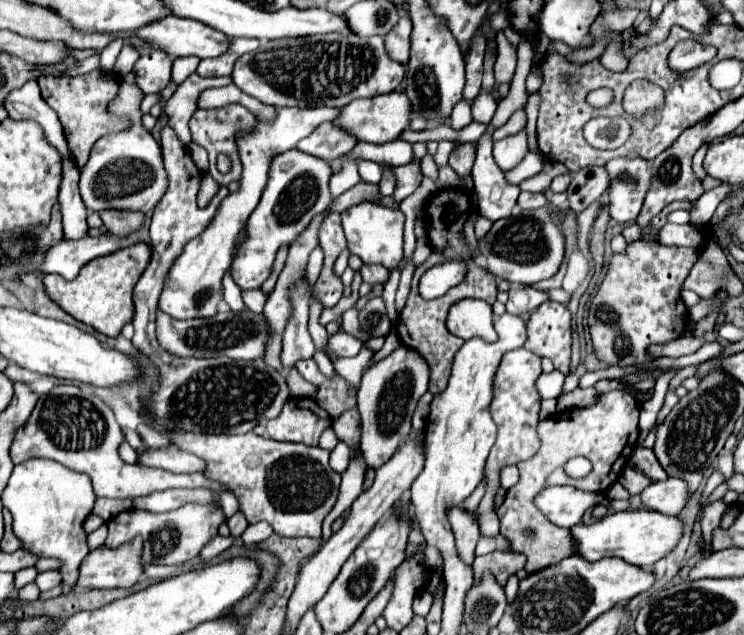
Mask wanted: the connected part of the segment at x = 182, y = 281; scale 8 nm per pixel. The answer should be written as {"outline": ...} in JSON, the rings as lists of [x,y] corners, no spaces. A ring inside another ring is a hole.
{"outline":[[[282,107],[276,109],[276,117],[272,121],[264,121],[256,117],[256,125],[250,131],[236,133],[238,155],[242,161],[240,189],[236,193],[230,193],[220,203],[210,225],[198,237],[194,237],[194,241],[186,245],[186,251],[174,263],[174,269],[170,269],[170,277],[166,279],[166,285],[158,301],[158,307],[164,313],[174,315],[176,319],[212,317],[218,313],[218,305],[222,301],[222,277],[232,265],[232,253],[234,253],[234,245],[238,245],[238,235],[262,197],[274,157],[294,149],[300,139],[308,137],[320,123],[332,121],[336,115],[338,109],[326,109],[326,107],[318,107],[318,109]]]}

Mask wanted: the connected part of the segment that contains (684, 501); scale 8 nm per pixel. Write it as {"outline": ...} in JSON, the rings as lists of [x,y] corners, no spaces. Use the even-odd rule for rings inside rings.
{"outline":[[[670,477],[666,481],[656,481],[642,491],[642,503],[648,509],[662,511],[666,515],[678,515],[690,501],[688,483],[678,477]]]}

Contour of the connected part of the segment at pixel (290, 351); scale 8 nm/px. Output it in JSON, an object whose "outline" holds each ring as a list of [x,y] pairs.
{"outline":[[[302,279],[300,285],[292,289],[292,315],[282,335],[280,361],[284,365],[284,371],[290,371],[298,361],[310,359],[316,353],[316,347],[308,333],[308,301],[310,295],[306,293],[306,281]]]}

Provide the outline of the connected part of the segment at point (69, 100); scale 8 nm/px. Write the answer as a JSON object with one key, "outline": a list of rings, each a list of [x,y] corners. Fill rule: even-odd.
{"outline":[[[92,71],[92,73],[80,75],[80,77],[50,77],[50,75],[38,77],[42,99],[56,111],[56,115],[64,127],[64,135],[66,135],[72,159],[78,165],[78,169],[82,169],[86,165],[92,145],[102,135],[118,133],[122,129],[126,129],[126,125],[130,125],[130,121],[126,121],[126,117],[110,117],[106,113],[108,101],[118,91],[116,81],[118,81],[116,75],[102,73],[102,71]]]}

